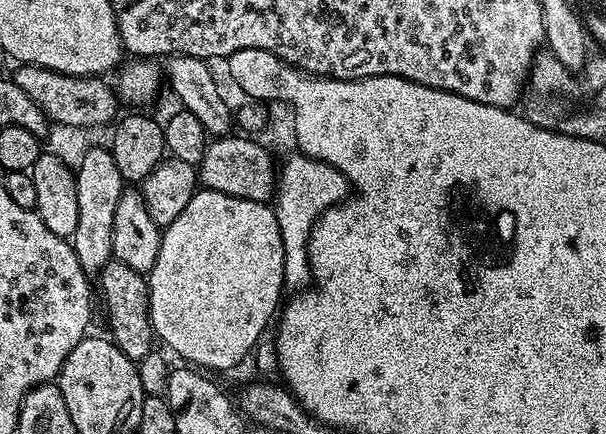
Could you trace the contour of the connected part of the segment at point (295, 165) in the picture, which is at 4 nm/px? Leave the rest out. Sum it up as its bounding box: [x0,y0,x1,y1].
[271,155,351,291]

